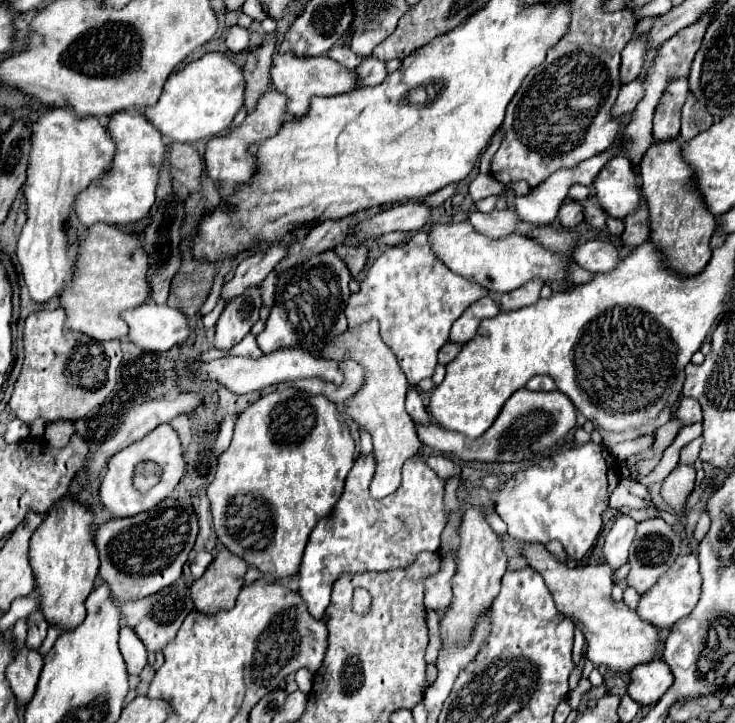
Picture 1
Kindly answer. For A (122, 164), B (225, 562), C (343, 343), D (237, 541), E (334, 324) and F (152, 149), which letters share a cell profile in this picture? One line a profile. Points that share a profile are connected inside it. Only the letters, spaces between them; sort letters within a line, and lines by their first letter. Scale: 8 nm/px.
A F
B
C
D
E

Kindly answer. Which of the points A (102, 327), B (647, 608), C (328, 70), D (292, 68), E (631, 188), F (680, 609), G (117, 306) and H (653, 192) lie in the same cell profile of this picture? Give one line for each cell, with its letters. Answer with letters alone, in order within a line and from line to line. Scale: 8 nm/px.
A G
B F
C D
E
H

